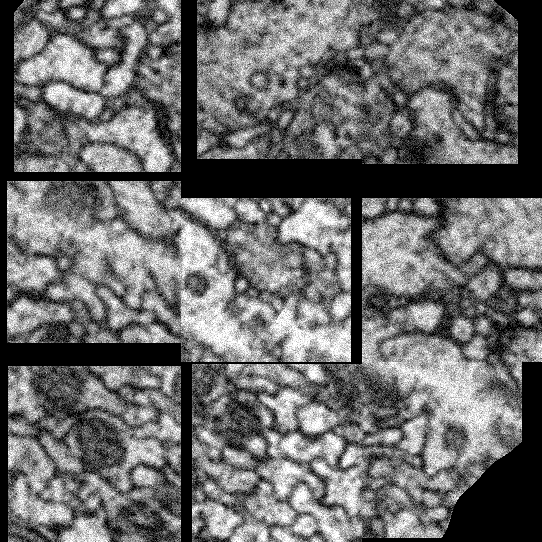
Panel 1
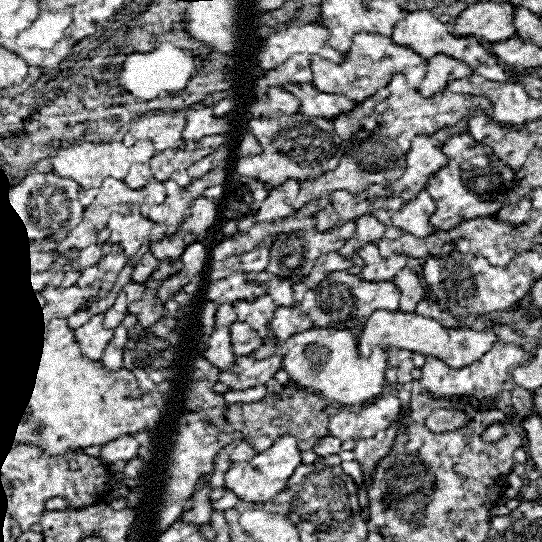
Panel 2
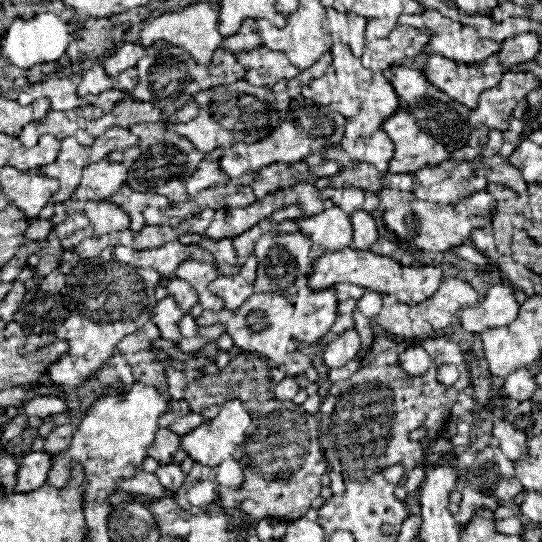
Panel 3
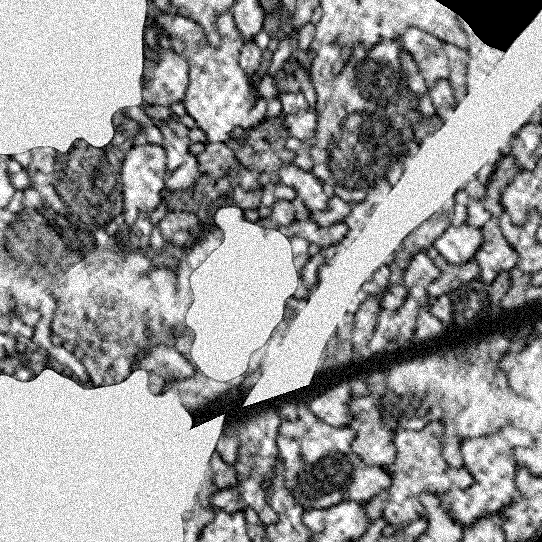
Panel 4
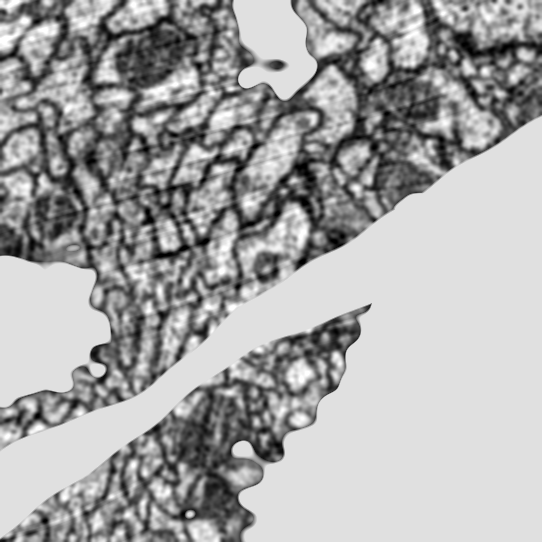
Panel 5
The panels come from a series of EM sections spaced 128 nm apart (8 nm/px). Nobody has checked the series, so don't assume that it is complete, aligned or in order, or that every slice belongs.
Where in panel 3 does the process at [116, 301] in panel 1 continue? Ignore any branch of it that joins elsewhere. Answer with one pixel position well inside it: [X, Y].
[310, 201]

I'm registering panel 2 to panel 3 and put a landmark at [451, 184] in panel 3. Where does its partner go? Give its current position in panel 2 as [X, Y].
[487, 238]

